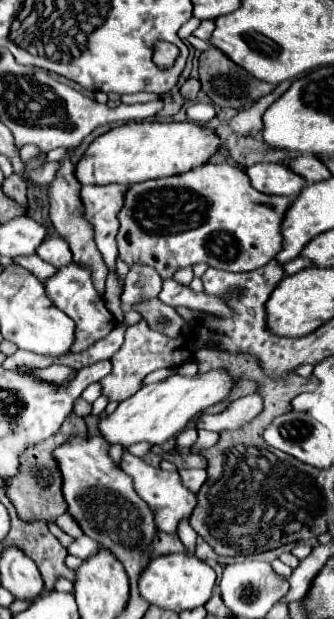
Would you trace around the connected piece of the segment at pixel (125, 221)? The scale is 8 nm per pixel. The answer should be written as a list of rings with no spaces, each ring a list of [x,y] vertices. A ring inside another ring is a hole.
[[[228,162],[132,184],[118,216],[120,258],[126,264],[148,264],[162,278],[172,278],[178,268],[198,262],[228,272],[248,272],[274,260],[282,250],[280,224],[292,202],[294,198],[254,190],[248,174]]]

